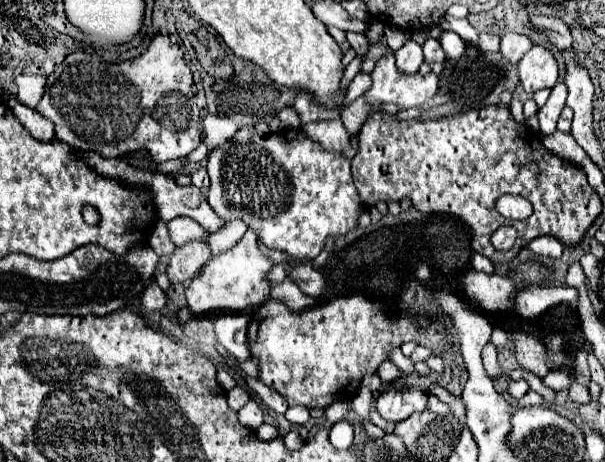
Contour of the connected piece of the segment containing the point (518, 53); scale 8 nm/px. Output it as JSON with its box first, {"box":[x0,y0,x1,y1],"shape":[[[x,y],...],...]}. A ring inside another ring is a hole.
{"box":[500,32,532,64],"shape":[[[508,32],[502,42],[500,42],[500,54],[504,60],[508,60],[510,64],[518,64],[522,60],[522,56],[532,48],[532,42],[528,36],[524,34],[516,34],[516,32]]]}

